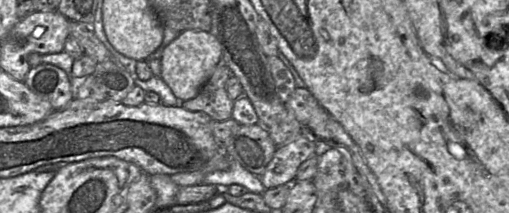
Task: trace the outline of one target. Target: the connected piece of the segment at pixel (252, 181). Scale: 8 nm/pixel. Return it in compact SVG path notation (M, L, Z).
M236 160L231 161L231 165L227 170L214 171L207 174L202 184L224 186L239 184L255 194L263 194L266 190L260 179L242 167Z

